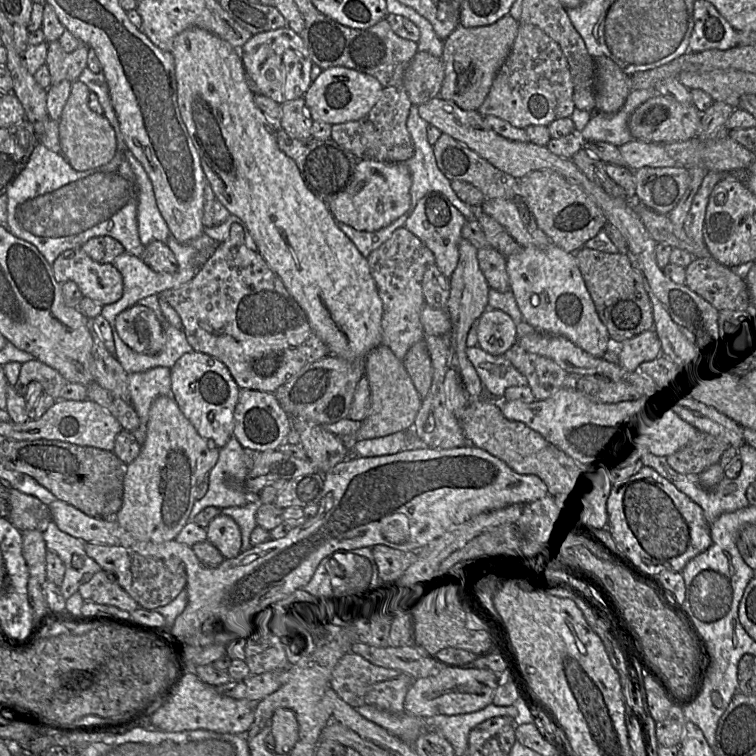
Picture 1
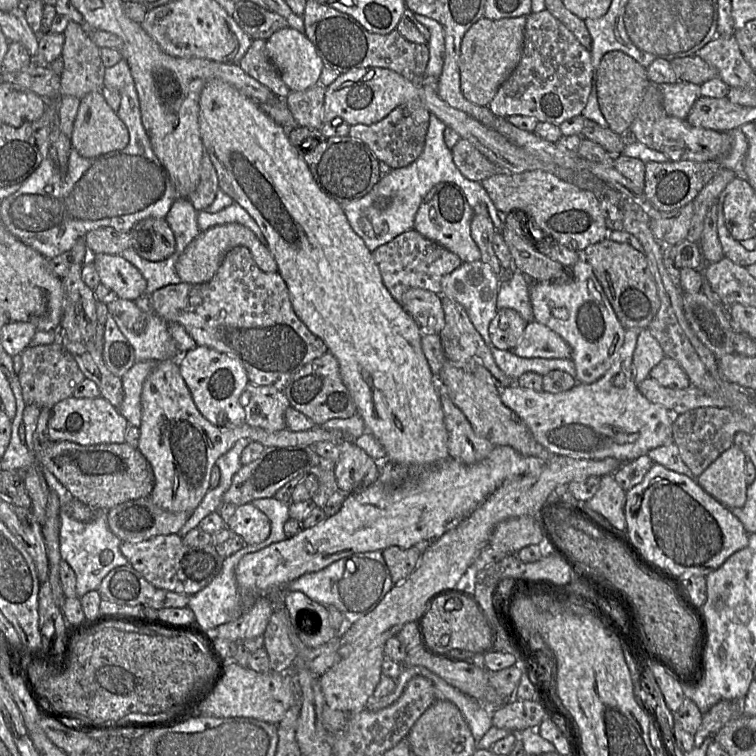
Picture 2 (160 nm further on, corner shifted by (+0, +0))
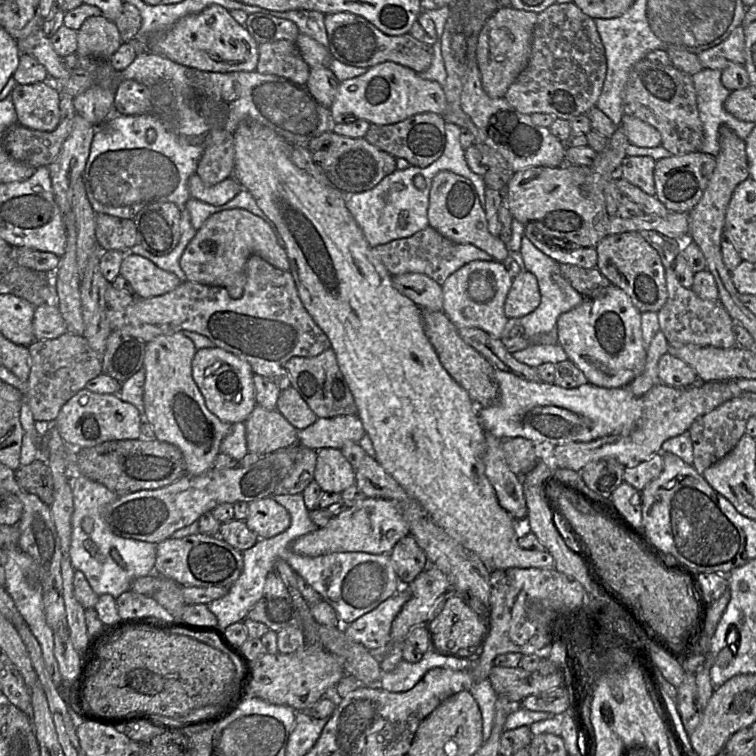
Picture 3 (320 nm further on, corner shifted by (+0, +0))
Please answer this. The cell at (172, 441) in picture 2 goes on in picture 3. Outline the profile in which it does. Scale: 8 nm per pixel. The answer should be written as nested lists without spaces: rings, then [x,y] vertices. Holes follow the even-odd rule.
[[[182,332],[160,335],[145,343],[145,384],[143,403],[146,420],[154,430],[155,439],[178,447],[184,457],[186,475],[198,476],[214,467],[221,441],[228,435],[231,424],[221,421],[206,407],[205,400],[192,377],[192,359],[197,351],[193,341]]]

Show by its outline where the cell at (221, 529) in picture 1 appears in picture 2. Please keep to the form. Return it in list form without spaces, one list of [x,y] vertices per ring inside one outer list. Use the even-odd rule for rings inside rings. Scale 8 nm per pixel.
[[[251,503],[237,506],[226,527],[239,535],[246,545],[259,544],[271,533],[269,518]]]

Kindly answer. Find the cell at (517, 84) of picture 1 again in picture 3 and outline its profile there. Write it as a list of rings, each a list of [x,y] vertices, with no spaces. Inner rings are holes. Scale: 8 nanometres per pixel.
[[[573,2],[555,3],[538,14],[529,62],[504,98],[522,114],[547,113],[570,121],[596,105],[606,71],[605,48],[594,19]]]

